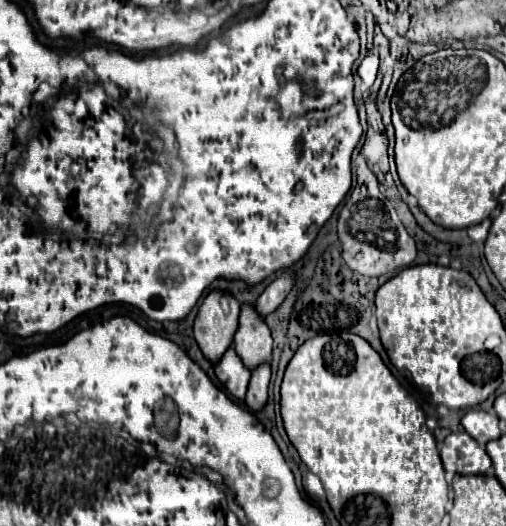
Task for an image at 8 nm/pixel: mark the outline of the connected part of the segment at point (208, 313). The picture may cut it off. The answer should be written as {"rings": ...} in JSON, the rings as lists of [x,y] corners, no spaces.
{"rings":[[[212,289],[194,319],[192,331],[202,353],[214,363],[230,347],[238,325],[240,303],[230,291]]]}

